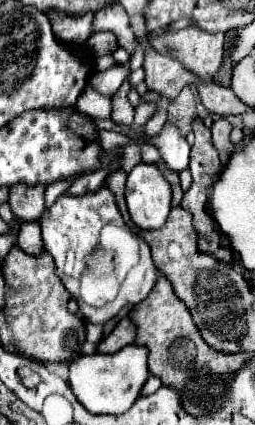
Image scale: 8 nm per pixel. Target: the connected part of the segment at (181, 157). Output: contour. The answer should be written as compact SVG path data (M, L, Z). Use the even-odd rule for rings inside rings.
M168 122L162 132L154 138L148 138L146 142L150 142L152 146L158 148L162 162L174 170L174 172L182 172L184 168L188 168L188 160L190 160L190 144L186 142L186 138L180 134L178 126L174 122Z

